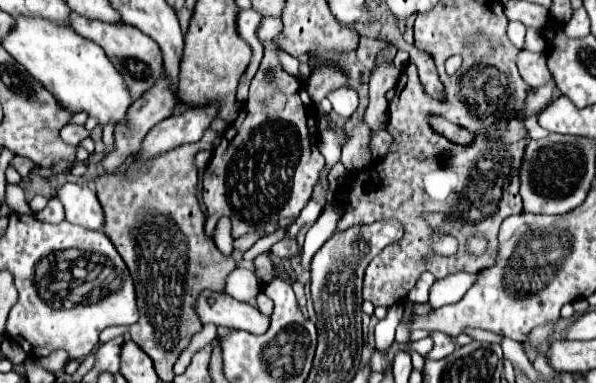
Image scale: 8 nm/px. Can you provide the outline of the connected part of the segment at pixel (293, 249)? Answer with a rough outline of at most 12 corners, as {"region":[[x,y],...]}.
{"region":[[282,239],[272,245],[272,253],[280,259],[298,257],[296,239]]}

